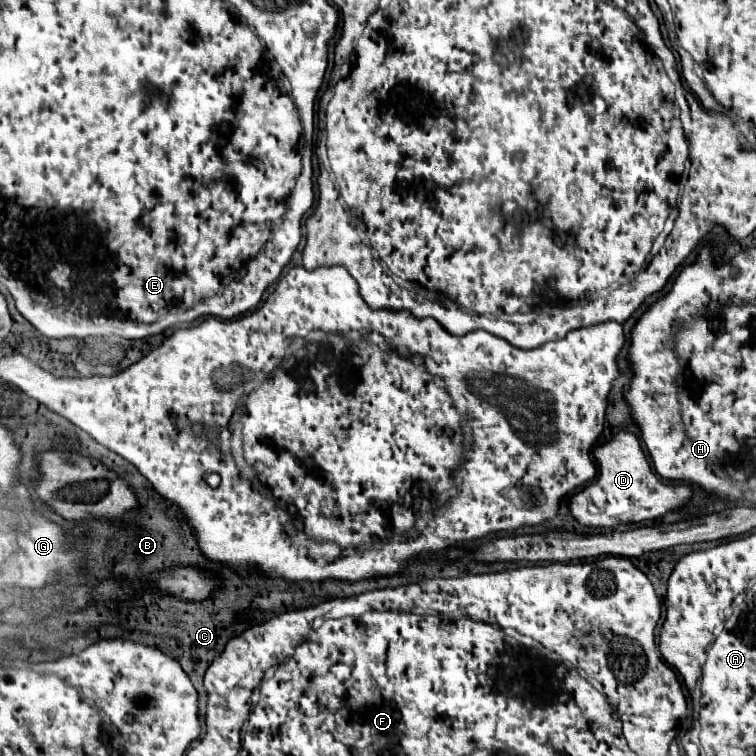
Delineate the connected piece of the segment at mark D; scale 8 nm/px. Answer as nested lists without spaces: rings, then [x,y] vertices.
[[[618,433],[608,443],[594,449],[594,457],[600,465],[598,479],[584,491],[576,493],[570,501],[572,515],[582,525],[612,527],[620,523],[638,523],[644,519],[664,517],[668,511],[680,509],[690,497],[688,485],[668,485],[648,465],[638,439],[632,433]]]

